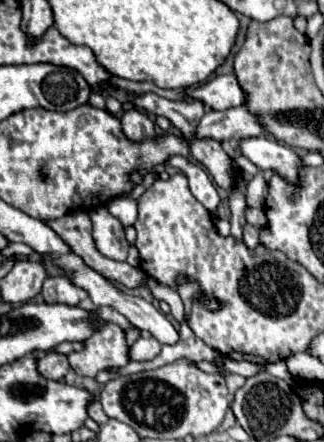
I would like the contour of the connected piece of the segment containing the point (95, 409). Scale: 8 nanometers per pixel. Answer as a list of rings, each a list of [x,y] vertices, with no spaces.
[[[93,398],[93,402],[89,402],[89,406],[87,406],[87,414],[89,414],[89,418],[93,418],[97,424],[103,424],[105,420],[109,420],[109,418],[105,416],[103,408],[101,408],[101,402],[99,402],[97,398]]]

